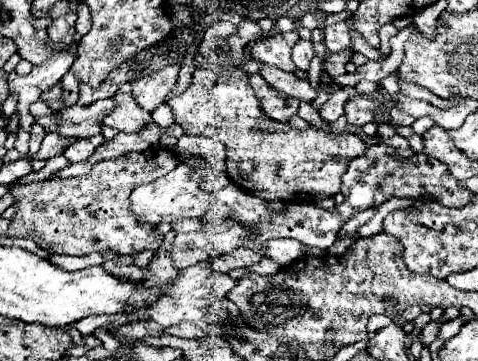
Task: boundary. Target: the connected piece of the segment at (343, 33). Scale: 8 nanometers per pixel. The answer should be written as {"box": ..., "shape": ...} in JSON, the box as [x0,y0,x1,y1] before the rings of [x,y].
{"box":[324,22,350,52],"shape":[[[338,22],[338,24],[332,24],[332,26],[324,26],[324,42],[326,42],[328,50],[332,50],[332,52],[340,52],[340,50],[348,48],[350,46],[348,24]]]}

